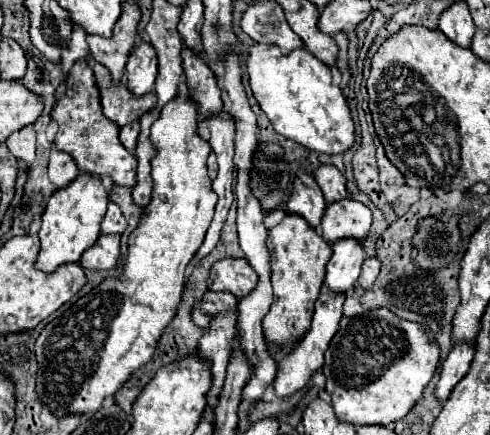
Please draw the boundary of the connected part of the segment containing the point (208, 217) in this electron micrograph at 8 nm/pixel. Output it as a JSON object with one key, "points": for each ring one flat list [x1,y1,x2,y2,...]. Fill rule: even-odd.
{"points":[[188,90,178,92,170,104,166,104,160,112,160,118,150,128,150,142,154,146,152,158,152,200,144,208,138,228,128,238,128,254,124,260,124,272,116,278,104,278,94,290,86,296,78,298,72,306,68,306,62,314,54,316,40,332,36,340,36,360,38,360,38,374,36,374,36,394,40,402,54,412,56,418,64,418,66,414,78,414,88,418,102,408,102,402,108,396,114,396,126,380,144,364,148,364,154,356,156,342,162,336,164,328,176,318,176,310,184,296,184,282,186,282,186,264,194,258,198,246,198,256,208,256,224,226,226,214,232,206,232,170,234,170,234,118,220,110,206,118,210,128,210,144,198,134,198,104,190,96],[216,152,218,156,218,176,210,180,208,176,208,154]]}

